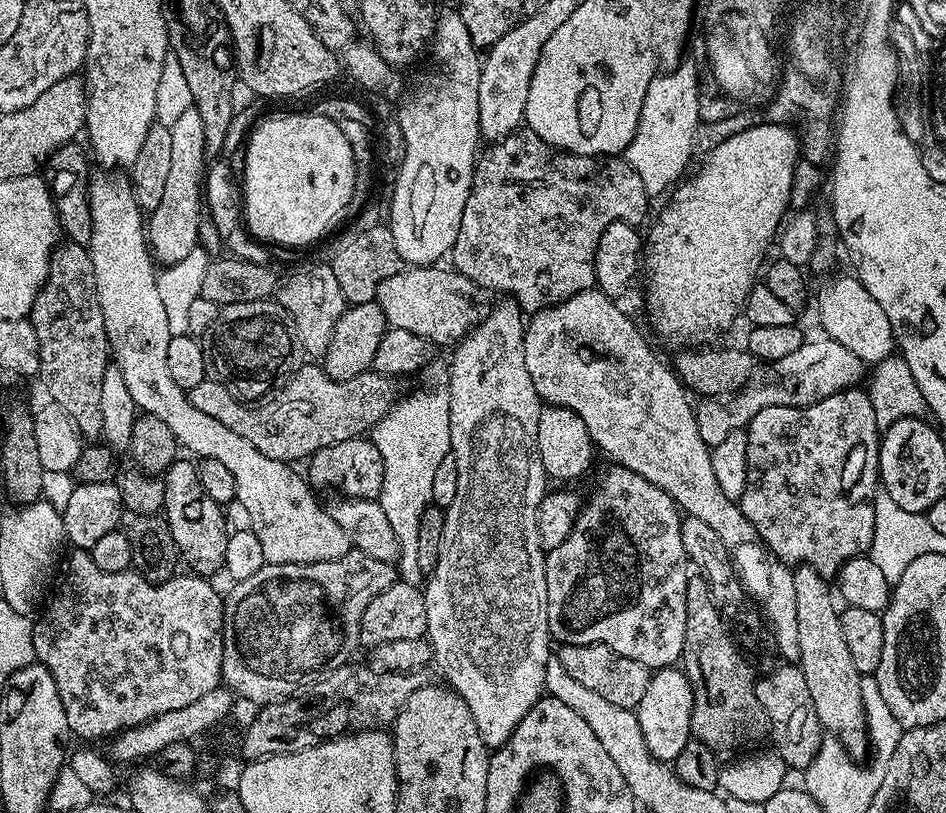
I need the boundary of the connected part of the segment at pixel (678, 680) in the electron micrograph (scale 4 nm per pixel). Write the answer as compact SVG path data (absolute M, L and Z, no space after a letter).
M669 666L652 672L650 686L646 686L646 694L642 702L634 709L638 718L638 726L646 738L646 746L654 758L661 762L675 762L678 754L693 739L692 707L694 694L692 684L679 667Z

